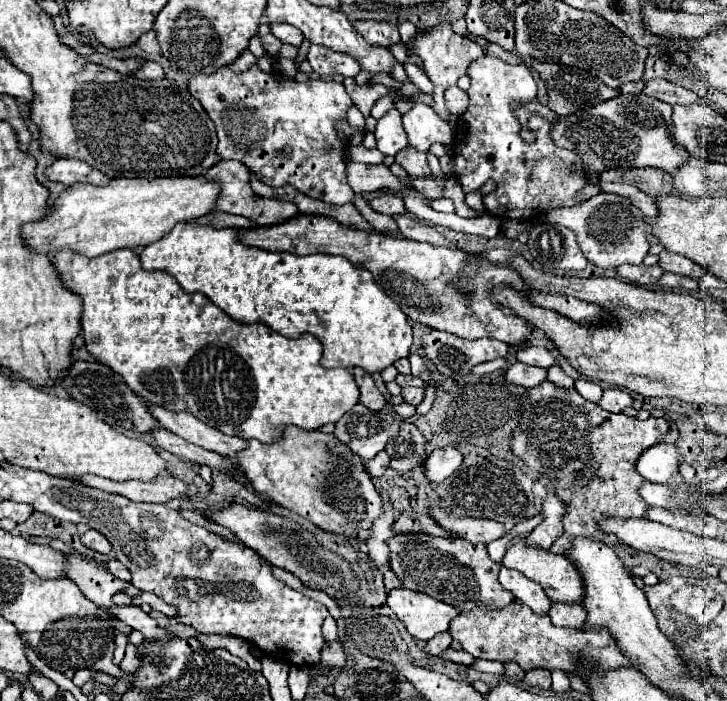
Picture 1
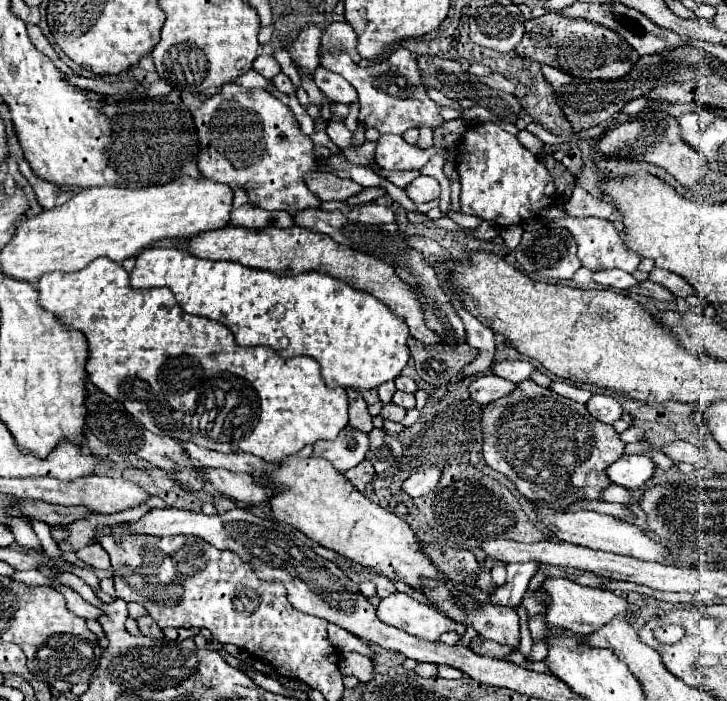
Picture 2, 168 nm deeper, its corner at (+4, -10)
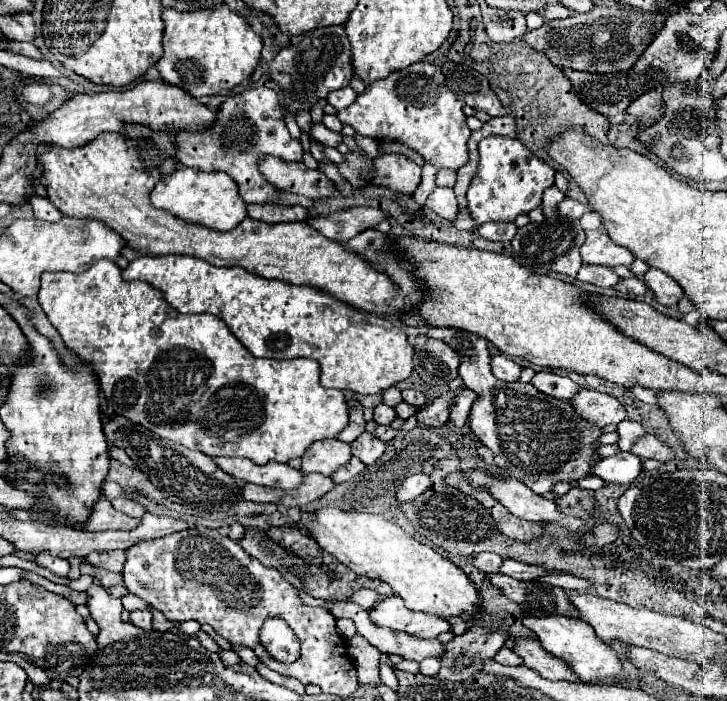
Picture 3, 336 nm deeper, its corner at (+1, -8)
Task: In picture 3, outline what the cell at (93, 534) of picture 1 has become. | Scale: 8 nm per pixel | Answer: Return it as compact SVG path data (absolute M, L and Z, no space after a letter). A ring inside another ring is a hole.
M110 550L110 552L90 552L86 562L90 562L92 566L100 566L104 570L110 572L122 572L124 566L124 550Z

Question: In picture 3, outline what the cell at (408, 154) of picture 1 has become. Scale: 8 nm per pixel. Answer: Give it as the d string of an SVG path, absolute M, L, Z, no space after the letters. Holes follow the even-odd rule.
M436 186L428 200L426 200L426 206L430 210L434 210L438 216L446 218L446 220L452 220L456 214L458 214L458 202L456 202L456 196L452 192L452 188L444 188L444 186Z

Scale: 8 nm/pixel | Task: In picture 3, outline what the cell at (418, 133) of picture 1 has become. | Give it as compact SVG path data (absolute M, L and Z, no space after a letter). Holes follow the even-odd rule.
M414 62L408 68L392 72L384 80L370 82L348 110L338 112L338 118L362 136L372 136L380 142L406 142L420 152L424 160L432 162L436 170L458 170L468 162L466 142L470 138L462 106L464 102L446 88L444 76L436 66L430 62Z

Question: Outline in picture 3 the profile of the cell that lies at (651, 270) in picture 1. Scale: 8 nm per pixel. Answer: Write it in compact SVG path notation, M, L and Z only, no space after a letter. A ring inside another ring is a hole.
M582 266L578 272L578 280L582 282L590 282L596 286L604 286L604 288L612 288L620 282L620 276L616 276L616 272L608 266Z

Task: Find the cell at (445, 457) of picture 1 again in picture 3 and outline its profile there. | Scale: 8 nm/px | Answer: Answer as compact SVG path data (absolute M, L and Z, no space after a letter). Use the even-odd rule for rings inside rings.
M414 474L414 476L408 476L408 478L402 482L402 486L398 488L396 498L398 498L398 502L414 500L414 498L418 498L428 486L430 486L430 476L428 476L428 474Z

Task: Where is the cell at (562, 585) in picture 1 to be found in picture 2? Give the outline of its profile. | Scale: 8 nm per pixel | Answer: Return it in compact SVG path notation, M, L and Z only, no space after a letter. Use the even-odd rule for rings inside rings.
M549 578L543 582L543 588L551 596L551 604L547 610L547 622L555 628L565 628L565 630L571 630L581 636L593 634L603 624L611 622L611 618L615 618L615 614L625 614L625 618L635 616L633 606L625 598L617 596L615 592L607 592L601 588L591 588L591 586L581 586L571 580L565 580L565 578Z

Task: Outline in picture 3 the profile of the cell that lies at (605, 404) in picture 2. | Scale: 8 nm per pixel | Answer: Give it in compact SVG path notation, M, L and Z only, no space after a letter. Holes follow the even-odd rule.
M582 388L570 402L582 418L602 428L606 424L620 424L626 418L626 408L614 396L590 388Z

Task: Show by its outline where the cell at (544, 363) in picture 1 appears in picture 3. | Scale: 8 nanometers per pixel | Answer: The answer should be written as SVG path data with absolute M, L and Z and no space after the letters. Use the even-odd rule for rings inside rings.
M498 354L492 358L492 374L496 374L498 380L504 380L504 382L516 382L522 374L522 366L512 358Z

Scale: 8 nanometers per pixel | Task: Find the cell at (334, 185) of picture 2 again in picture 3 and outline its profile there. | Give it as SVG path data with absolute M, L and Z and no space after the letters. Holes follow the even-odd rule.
M264 158L260 160L260 172L268 176L270 184L276 184L276 188L284 188L292 194L302 194L312 200L328 198L336 192L334 182L322 172L322 170L310 170L300 164L284 164L282 160Z

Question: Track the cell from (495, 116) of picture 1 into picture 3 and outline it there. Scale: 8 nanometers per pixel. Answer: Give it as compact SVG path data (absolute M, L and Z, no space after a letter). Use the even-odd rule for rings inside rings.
M488 136L480 142L478 172L468 188L468 210L478 222L514 222L516 216L528 214L542 202L542 192L554 186L554 168L540 162L520 140L508 136Z

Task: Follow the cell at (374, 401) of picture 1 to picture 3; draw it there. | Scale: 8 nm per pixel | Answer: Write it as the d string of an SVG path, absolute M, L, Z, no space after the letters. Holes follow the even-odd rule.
M348 400L348 408L350 408L350 424L338 434L338 438L344 442L354 442L362 432L366 432L366 420L362 414L364 408L358 400Z

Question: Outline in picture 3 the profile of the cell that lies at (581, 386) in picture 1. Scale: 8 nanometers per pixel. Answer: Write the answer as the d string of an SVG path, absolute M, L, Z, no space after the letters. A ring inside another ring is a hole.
M538 372L532 378L532 384L540 392L554 396L554 398L562 398L562 400L570 400L580 392L580 386L574 380L570 380L568 376L554 374L554 372Z

